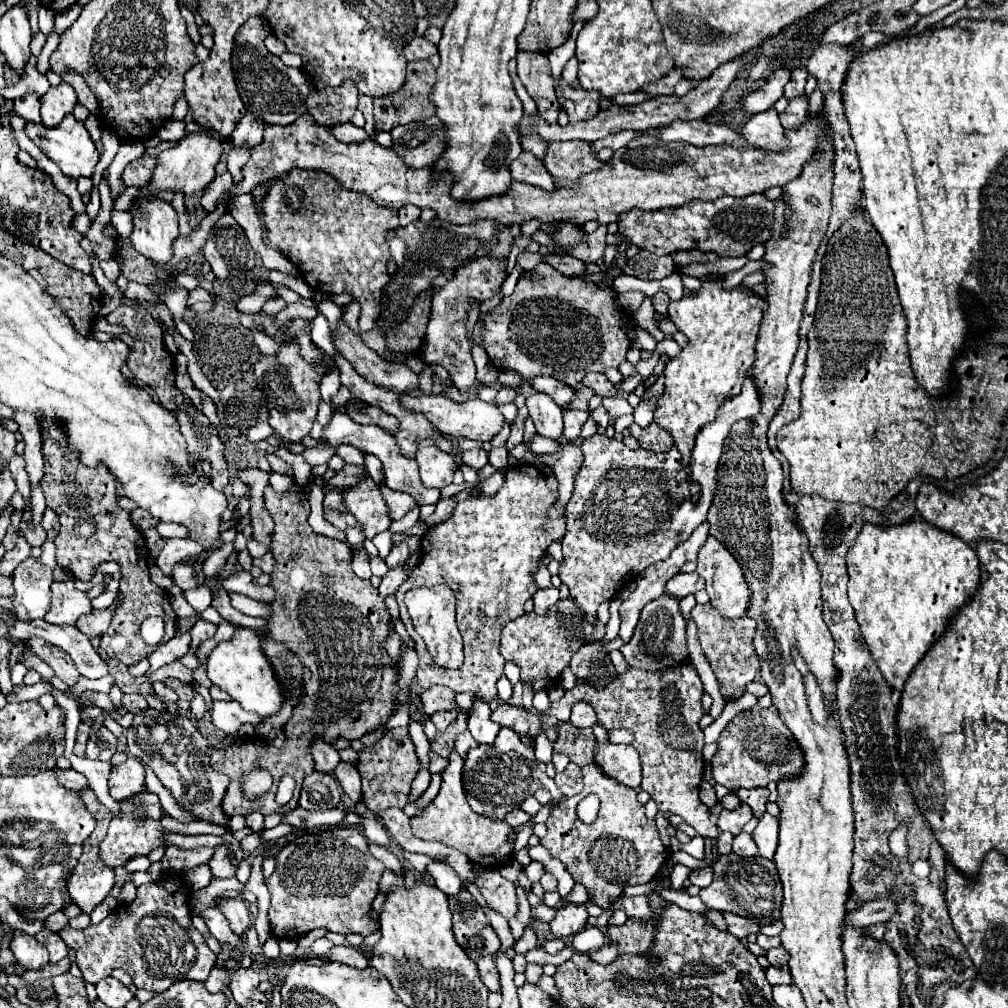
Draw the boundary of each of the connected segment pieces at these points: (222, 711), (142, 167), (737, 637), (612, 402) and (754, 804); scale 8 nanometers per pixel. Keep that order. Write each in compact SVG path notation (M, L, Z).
M213 700L213 710L211 710L211 720L213 724L223 730L225 734L237 734L237 728L241 724L253 724L259 726L263 722L261 716L253 712L245 712L239 702L235 700Z
M141 156L127 166L127 170L123 172L123 182L127 186L145 186L151 180L153 168L155 168L155 158Z
M697 604L691 610L691 616L695 618L697 628L699 628L701 648L719 680L721 696L725 698L725 702L739 700L745 694L747 682L755 680L759 674L759 656L753 646L755 620L751 620L749 616L725 620L719 616L719 612L715 612L715 608L711 608L711 604Z
M603 398L603 406L607 408L607 414L609 414L611 422L615 422L619 416L634 412L625 398Z
M757 786L757 788L751 788L751 790L735 790L735 794L739 796L741 802L749 804L753 808L753 814L757 818L761 818L765 814L765 802L769 798L769 790L765 786Z

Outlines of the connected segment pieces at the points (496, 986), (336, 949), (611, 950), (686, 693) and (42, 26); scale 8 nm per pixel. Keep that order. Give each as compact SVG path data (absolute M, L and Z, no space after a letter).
M483 956L481 960L477 960L477 966L479 966L479 972L481 972L481 980L489 988L489 992L501 992L499 972L497 972L497 966L495 966L493 958Z
M350 945L334 946L325 956L325 960L339 960L339 962L345 962L345 964L355 966L355 968L365 968L367 966L365 954L359 948Z
M609 942L608 948L591 951L588 955L593 961L599 964L610 964L618 956L617 944Z
M679 662L671 668L655 672L629 668L605 688L579 684L565 692L561 700L551 702L547 714L555 716L559 722L567 722L571 706L585 700L595 708L599 724L607 730L625 726L635 730L633 748L639 752L643 766L641 790L657 802L661 812L679 814L689 826L703 832L701 836L711 836L709 830L713 824L709 822L709 810L699 800L699 786L703 782L703 730L699 728L699 718L703 716L701 696L703 684L699 674L689 662Z
M39 6L39 30L47 36L53 30L53 14L49 8Z

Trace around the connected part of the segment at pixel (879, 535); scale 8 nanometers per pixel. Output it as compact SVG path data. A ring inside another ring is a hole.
M905 522L893 528L865 524L859 538L847 552L849 602L855 610L861 634L891 690L903 690L909 674L925 658L931 646L947 632L951 620L959 614L979 588L979 560L975 550L963 540L929 526L927 522Z

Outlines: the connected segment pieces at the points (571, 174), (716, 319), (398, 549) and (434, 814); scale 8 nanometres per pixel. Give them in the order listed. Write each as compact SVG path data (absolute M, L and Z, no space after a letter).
M571 140L549 144L549 154L545 156L543 164L557 180L581 180L587 172L597 170L603 162L593 152L591 142Z
M707 274L707 276L701 276L699 280L701 280L701 288L693 296L683 296L681 300L675 300L669 304L669 310L667 310L669 320L677 326L679 332L683 332L689 338L689 342L675 358L667 362L665 372L663 372L665 394L659 398L657 410L655 410L655 422L671 432L673 442L683 456L683 466L687 466L687 460L691 456L691 448L695 446L695 436L699 428L715 420L715 412L725 396L741 392L743 376L755 362L757 334L759 334L759 326L763 320L763 312L767 310L767 300L751 292L749 286L739 284L733 290L723 288L723 282L725 282L723 274Z
M409 536L401 542L401 544L397 544L397 546L393 546L393 550L391 550L391 554L385 558L385 562L387 562L387 566L389 568L393 568L393 566L405 566L405 560L407 560L407 556L411 554L411 552L417 552L421 546L419 544L407 544L407 540L409 540Z
M457 752L449 756L449 766L441 772L443 784L439 794L421 814L411 818L411 830L421 840L439 840L449 848L463 852L473 864L479 864L489 870L499 870L505 864L509 864L513 858L513 842L509 842L509 834L513 832L513 826L509 826L505 820L479 816L469 808L467 792L463 788L463 778L461 778L463 764L465 760Z

